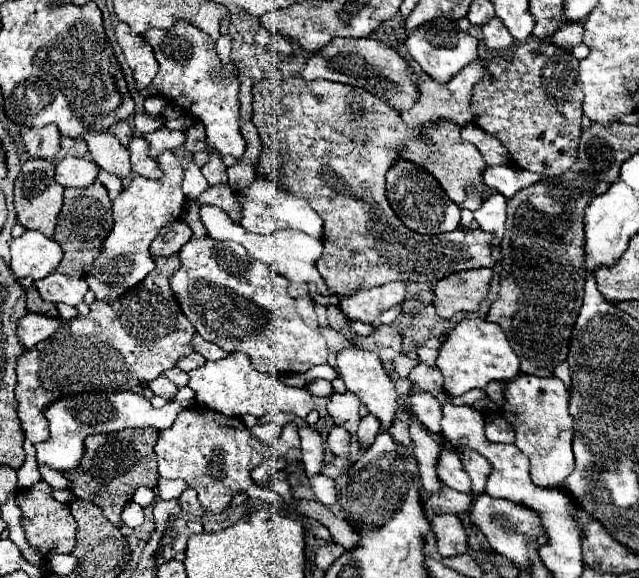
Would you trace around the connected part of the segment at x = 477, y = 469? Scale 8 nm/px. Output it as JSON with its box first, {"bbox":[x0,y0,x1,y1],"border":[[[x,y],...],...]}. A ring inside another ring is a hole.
{"bbox":[460,450,490,494],"border":[[[460,450],[460,456],[466,466],[466,472],[472,478],[474,494],[484,492],[484,486],[486,486],[484,482],[486,482],[486,474],[490,472],[490,464],[480,454],[474,454],[474,450]]]}

